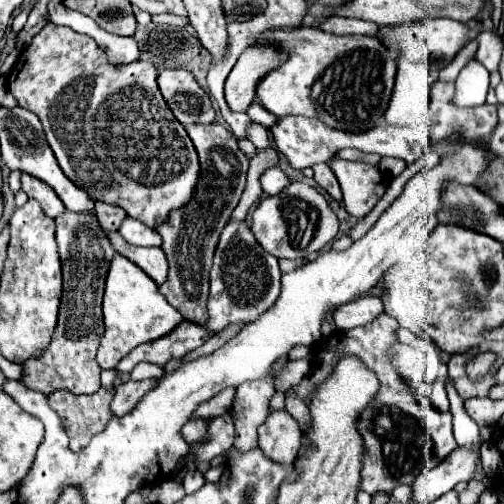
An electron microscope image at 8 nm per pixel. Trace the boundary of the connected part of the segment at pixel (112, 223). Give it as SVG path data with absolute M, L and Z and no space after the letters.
M95 203L95 213L105 231L117 231L127 213L121 207L107 205L107 203Z

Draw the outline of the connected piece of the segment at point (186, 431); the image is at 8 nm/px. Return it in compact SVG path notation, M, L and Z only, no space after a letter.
M191 419L183 427L183 439L193 447L197 443L207 441L207 429L209 429L209 419Z

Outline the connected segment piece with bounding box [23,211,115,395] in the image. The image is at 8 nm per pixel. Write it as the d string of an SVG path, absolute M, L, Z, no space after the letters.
M65 211L59 219L55 219L55 223L57 245L63 265L63 297L59 321L47 351L39 359L29 359L23 365L23 383L45 395L57 389L67 389L73 395L89 395L101 387L101 367L95 361L95 353L103 335L103 285L115 251L111 251L105 231L99 227L93 215L75 215L71 211Z

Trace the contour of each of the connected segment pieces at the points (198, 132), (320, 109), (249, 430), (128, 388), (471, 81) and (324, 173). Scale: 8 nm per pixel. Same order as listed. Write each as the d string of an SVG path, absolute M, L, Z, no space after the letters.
M195 125L187 127L187 133L199 155L199 181L195 193L187 205L169 213L167 221L157 225L155 231L163 237L161 249L169 263L169 275L159 293L181 311L187 321L205 325L207 323L207 297L209 297L209 271L213 265L213 253L223 227L227 225L233 209L237 207L245 189L245 175L249 161L237 147L237 139L223 125Z
M293 27L289 31L269 31L261 35L263 41L269 43L285 43L289 49L289 61L281 65L277 71L267 75L259 83L257 97L265 105L267 111L271 111L277 117L285 115L305 115L319 119L327 123L333 129L347 131L347 133L363 133L377 125L381 115L387 111L393 85L395 85L395 73L397 65L387 47L381 47L381 43L373 37L365 35L331 35L321 29L307 29L307 27Z
M271 377L247 381L237 387L237 395L233 401L233 415L237 425L235 449L239 453L247 453L257 447L257 429L265 423L269 415L269 401L275 389L271 387Z
M145 379L145 381L125 381L115 389L115 397L111 401L111 413L115 417L123 417L127 415L135 403L143 397L143 393L147 393L151 389L151 385L155 383L155 379Z
M469 61L455 81L453 103L457 107L483 105L487 89L489 89L489 71L481 63Z
M319 163L313 167L315 171L315 181L319 187L323 187L335 201L341 201L341 189L339 189L339 183L337 183L337 177L335 173L331 171L331 167L327 163Z

